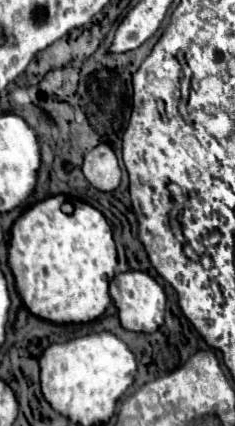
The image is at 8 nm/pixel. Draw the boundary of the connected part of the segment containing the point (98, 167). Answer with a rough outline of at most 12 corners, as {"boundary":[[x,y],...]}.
{"boundary":[[108,144],[84,156],[82,174],[102,192],[116,190],[122,178]]}

